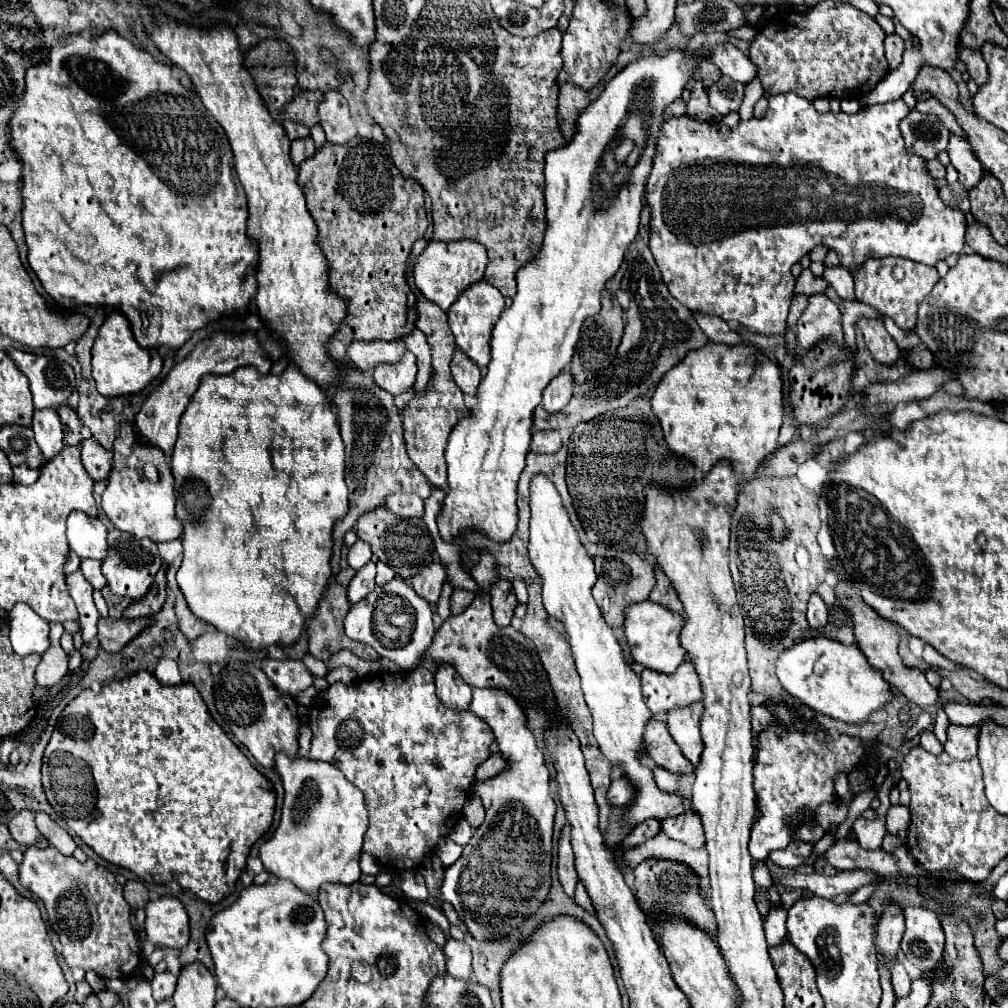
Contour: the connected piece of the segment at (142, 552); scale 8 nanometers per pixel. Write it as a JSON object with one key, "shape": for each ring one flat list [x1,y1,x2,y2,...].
{"shape":[[111,529,107,535,109,543,109,555,103,561,103,575,107,577,107,585,115,595,131,597,139,601,151,587,159,567,161,567,161,555,157,551,157,545,151,539,137,539,133,535,127,535,123,531]]}

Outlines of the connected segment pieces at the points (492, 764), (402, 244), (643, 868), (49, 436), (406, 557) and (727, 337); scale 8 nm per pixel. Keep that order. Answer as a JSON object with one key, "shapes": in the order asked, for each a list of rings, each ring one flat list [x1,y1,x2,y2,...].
{"shapes":[[[491,755,485,763,481,763,477,767,477,773,475,773,475,781,485,781,489,777,495,777,499,771,505,769,505,759,501,755]],[[353,137,343,145,325,141,323,147,297,167,297,183,307,199,307,209,319,231,319,247,329,263,329,287,347,299,347,319,339,325,327,355,345,361,345,349,351,341,395,341,407,337,415,329,415,295,407,285,407,259,411,247,427,231,427,213,423,207,423,187,415,179,407,179,395,167,389,147,375,139]],[[645,861,639,867,635,867,635,887,637,887,637,893,635,893,637,901,645,911,649,911,649,907,653,905,659,905,665,911,679,911,709,935,715,933,717,923,713,919,711,907,699,895,699,879,695,879,695,875,687,871,685,865,667,863,667,861]],[[55,409,35,411,31,427,35,431,37,445,41,447,45,459,51,459,63,449,63,427]],[[375,509,375,511,369,511,359,517,355,533,359,539,363,539,371,545,371,551,377,555,377,559,383,561,385,565,389,565,399,579,405,579,405,581,411,579,421,567,425,567,427,563,433,561,433,553,435,553,433,537,431,537,427,525,419,519,413,519,413,529,411,529,407,519,401,521,389,509]],[[695,315,695,319,697,319,699,327,703,329,703,333,711,341,715,341,715,343,741,343,737,333,731,331,723,319,717,319,711,315]]]}

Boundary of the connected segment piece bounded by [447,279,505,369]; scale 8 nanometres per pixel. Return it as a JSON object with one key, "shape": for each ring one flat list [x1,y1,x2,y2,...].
{"shape":[[485,279,483,281,477,281,473,283,471,287,467,287,459,299,451,305,451,309,447,311,449,315,449,327,453,331,453,337,455,337,455,343,461,347,461,351,465,355,469,355,481,369,487,367,489,363,489,339,491,339,491,331,493,331,493,325,497,323,501,311,505,309,505,299,503,295,491,287,491,283,487,283]]}

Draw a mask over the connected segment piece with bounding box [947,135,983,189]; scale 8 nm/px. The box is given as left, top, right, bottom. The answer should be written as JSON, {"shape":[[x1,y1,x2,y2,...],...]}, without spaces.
{"shape":[[951,135,947,153,951,157,951,163,955,165,955,169,959,171,959,183,965,189,971,189,979,183,979,179,983,177,983,167,981,163,975,159,975,155,969,151,969,145,961,139]]}

